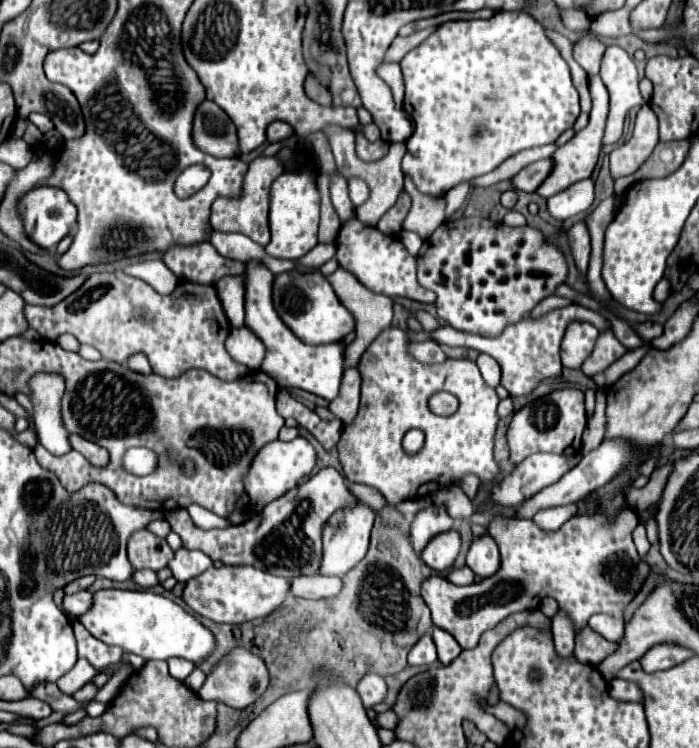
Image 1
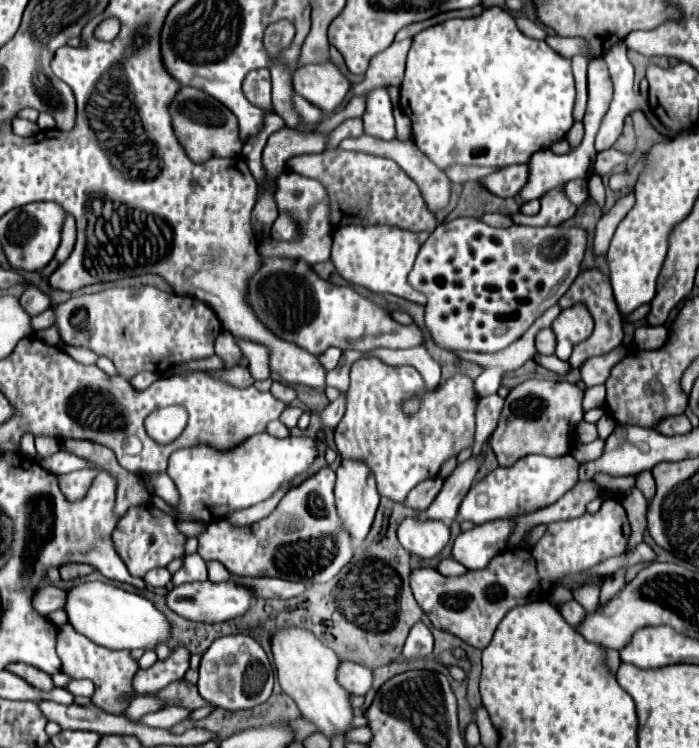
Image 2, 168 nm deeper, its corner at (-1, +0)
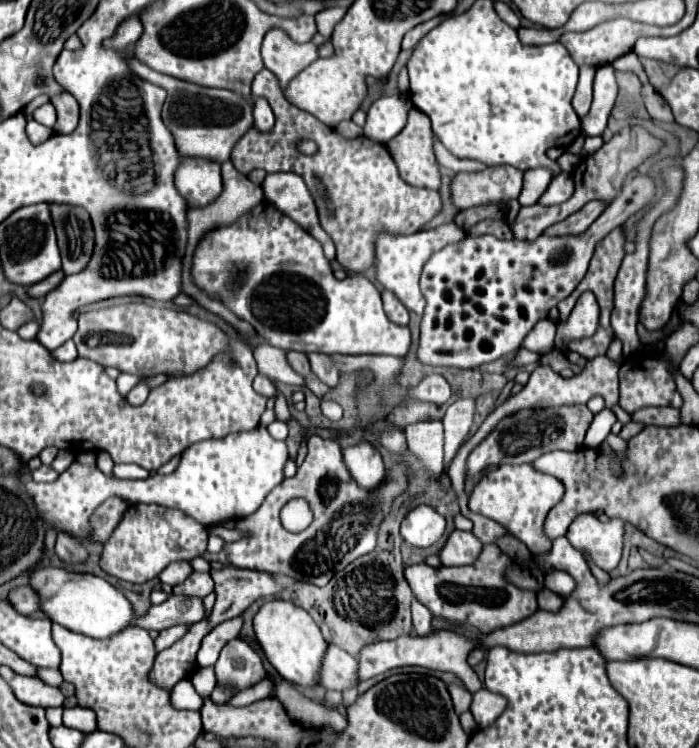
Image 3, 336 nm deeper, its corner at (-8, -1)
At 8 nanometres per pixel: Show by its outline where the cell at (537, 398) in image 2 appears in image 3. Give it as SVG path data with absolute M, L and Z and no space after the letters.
M607 356L589 358L587 364L585 364L585 368L583 368L579 374L575 374L573 378L561 378L557 372L551 370L549 364L539 362L539 366L531 372L531 378L529 378L529 382L525 384L525 388L523 388L519 394L509 396L509 398L483 422L483 426L479 428L479 432L459 450L459 454L455 456L455 460L453 460L451 466L449 466L449 478L451 478L453 490L455 490L459 496L463 494L463 482L465 482L463 474L465 474L465 460L467 460L467 454L471 452L473 446L477 446L477 444L495 428L495 424L497 424L503 416L507 416L507 414L511 414L511 412L517 412L517 410L521 410L521 408L549 408L549 406L561 406L561 404L585 404L585 402L587 402L589 398L593 398L593 396L603 396L605 407L611 410L613 406L618 404L619 400L618 372L619 364L611 362Z

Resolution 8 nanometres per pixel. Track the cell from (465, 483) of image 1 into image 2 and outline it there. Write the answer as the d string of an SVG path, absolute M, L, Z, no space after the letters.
M490 395L490 397L482 397L480 407L476 409L476 431L475 444L472 448L472 455L477 457L482 450L482 443L486 441L486 437L490 437L500 421L504 409L504 399L500 395Z

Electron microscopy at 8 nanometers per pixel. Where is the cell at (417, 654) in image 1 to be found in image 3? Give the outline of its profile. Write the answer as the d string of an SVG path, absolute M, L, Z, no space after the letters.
M413 600L411 604L411 616L413 616L413 630L417 636L423 636L423 634L429 634L433 628L431 628L431 618L433 614L429 612L427 606L423 606L419 600Z

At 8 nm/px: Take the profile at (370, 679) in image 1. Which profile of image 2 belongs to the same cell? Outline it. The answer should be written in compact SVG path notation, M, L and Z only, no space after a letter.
M342 661L340 663L340 681L344 681L344 687L352 695L366 695L372 687L374 675L370 669L356 665L352 661Z

